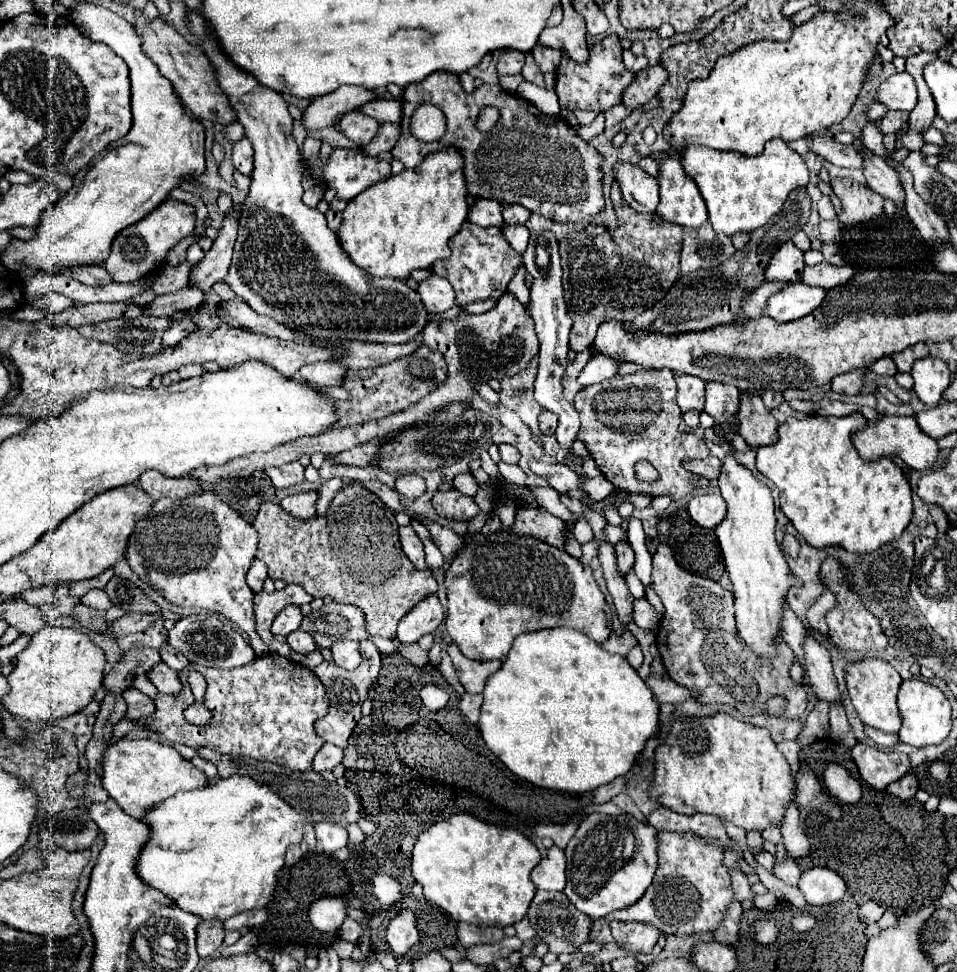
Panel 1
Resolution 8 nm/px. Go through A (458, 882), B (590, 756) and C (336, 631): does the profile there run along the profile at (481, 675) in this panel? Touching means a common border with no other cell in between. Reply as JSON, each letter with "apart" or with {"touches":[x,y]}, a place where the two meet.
{"A":"apart","B":{"touches":[491,676]},"C":"apart"}

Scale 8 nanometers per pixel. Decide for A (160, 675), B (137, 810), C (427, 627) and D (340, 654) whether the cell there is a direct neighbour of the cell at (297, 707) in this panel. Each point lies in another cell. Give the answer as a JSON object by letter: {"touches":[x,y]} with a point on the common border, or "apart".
{"A":{"touches":[181,688]},"B":{"touches":[165,742]},"C":"apart","D":"apart"}

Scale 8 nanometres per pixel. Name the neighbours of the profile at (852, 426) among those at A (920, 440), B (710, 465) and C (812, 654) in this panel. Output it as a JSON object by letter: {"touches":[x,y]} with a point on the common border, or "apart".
{"A":{"touches":[859,452]},"B":"apart","C":"apart"}

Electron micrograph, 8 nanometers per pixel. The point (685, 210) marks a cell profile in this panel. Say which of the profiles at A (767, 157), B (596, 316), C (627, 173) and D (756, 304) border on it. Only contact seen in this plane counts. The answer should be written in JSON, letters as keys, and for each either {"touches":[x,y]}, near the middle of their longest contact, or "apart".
{"A":{"touches":[697,187]},"B":{"touches":[667,220]},"C":{"touches":[659,193]},"D":"apart"}

